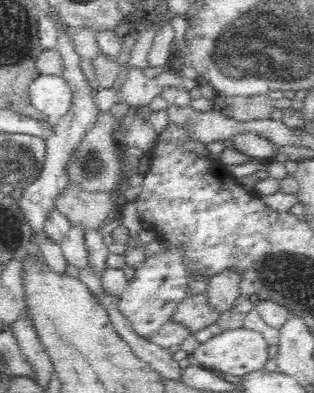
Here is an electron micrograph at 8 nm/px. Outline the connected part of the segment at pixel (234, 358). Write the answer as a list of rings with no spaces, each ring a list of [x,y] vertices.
[[[242,327],[240,329],[229,329],[216,337],[211,337],[208,341],[201,343],[190,354],[190,357],[196,362],[196,365],[211,372],[220,375],[228,373],[228,375],[234,375],[234,377],[242,377],[247,373],[264,368],[268,358],[268,346],[260,332]]]

